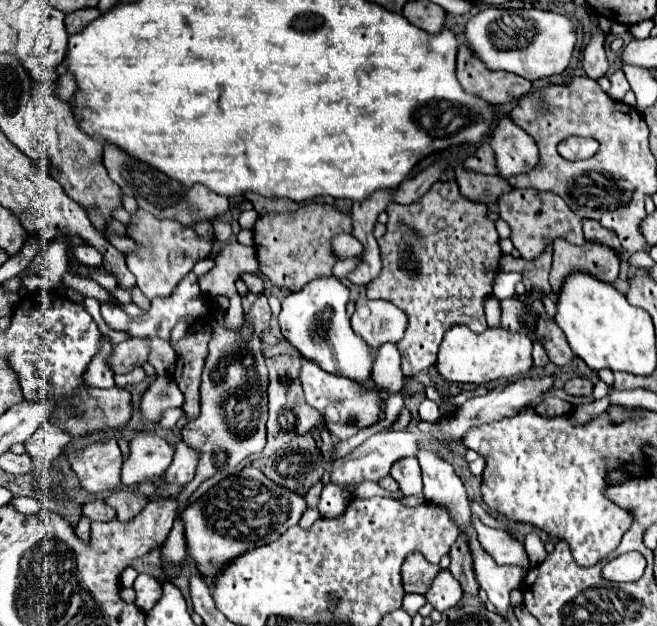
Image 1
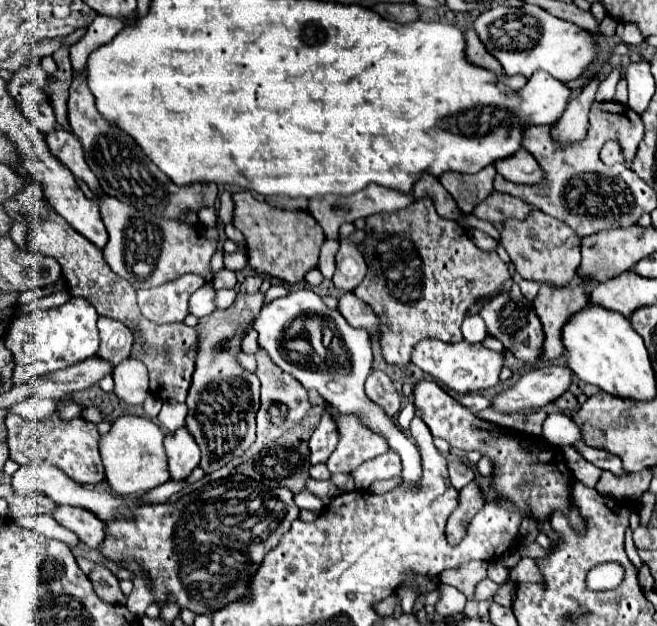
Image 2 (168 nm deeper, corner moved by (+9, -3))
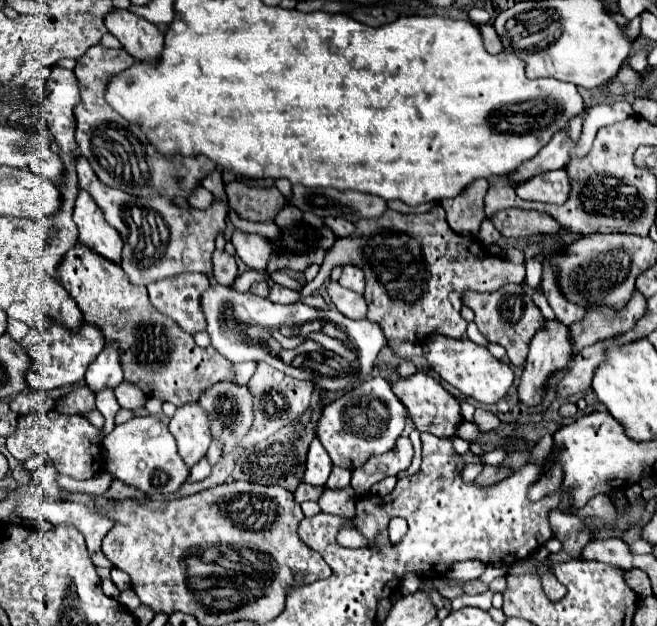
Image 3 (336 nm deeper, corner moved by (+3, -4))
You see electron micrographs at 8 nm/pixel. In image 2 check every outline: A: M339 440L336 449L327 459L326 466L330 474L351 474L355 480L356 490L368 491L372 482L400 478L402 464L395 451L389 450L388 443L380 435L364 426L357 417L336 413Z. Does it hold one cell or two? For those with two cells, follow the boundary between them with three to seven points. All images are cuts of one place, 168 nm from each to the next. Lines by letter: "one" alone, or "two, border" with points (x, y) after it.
A: two, border (388, 450), (365, 461), (351, 474)

